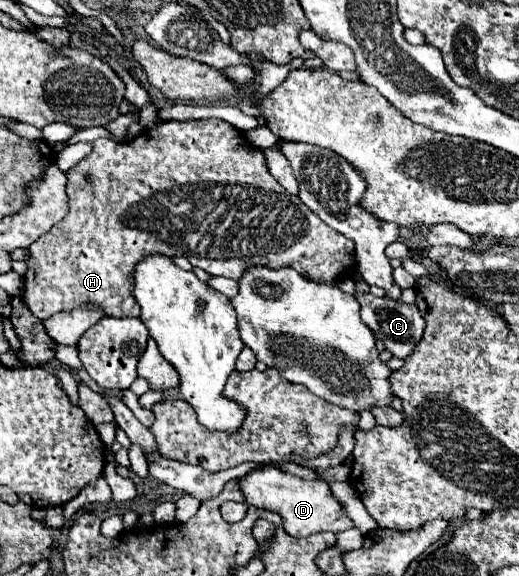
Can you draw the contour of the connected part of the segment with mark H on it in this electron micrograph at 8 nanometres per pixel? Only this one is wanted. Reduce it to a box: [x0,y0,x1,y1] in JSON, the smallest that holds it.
[22,119,356,321]

